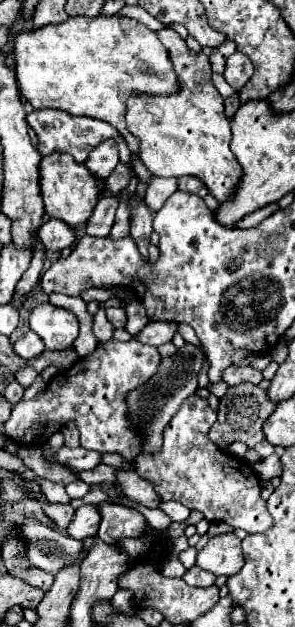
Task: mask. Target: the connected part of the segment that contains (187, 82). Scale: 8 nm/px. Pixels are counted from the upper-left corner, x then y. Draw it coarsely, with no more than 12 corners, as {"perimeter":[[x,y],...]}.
{"perimeter":[[158,31],[180,91],[128,99],[156,177],[192,175],[218,203],[242,169],[208,55]]}

